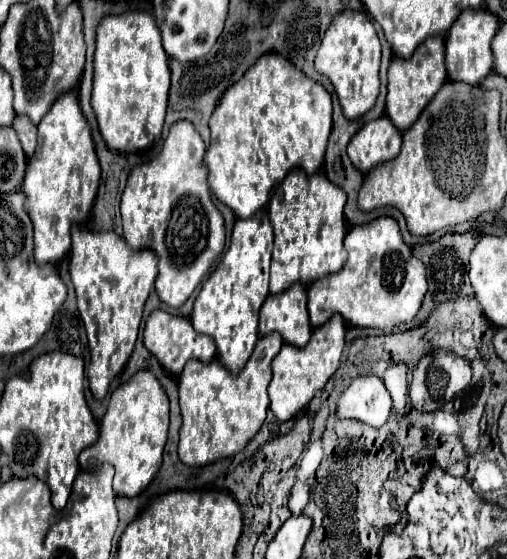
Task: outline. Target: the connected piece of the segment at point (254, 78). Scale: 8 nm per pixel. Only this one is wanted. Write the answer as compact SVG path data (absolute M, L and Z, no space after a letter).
M277 52L261 56L239 82L227 88L209 120L211 144L205 158L211 192L237 216L253 216L271 200L275 188L279 188L291 168L303 168L309 176L321 168L331 124L331 96L321 84L307 78Z

